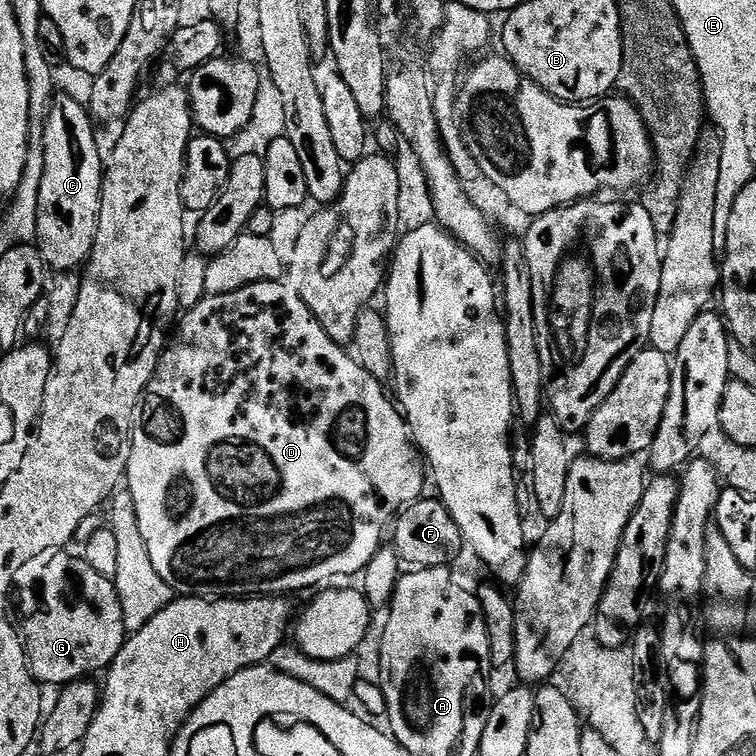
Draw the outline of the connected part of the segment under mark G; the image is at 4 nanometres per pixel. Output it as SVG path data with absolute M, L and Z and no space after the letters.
M56 550L51 554L45 555L39 560L31 560L26 562L26 566L22 566L22 570L16 572L15 583L28 584L28 589L20 596L20 616L24 621L18 624L19 631L22 633L22 643L24 646L24 655L28 657L28 670L32 673L32 677L41 685L56 684L55 686L63 686L72 684L75 680L82 680L91 677L91 672L103 673L105 669L111 665L113 658L124 649L126 633L124 630L124 619L122 618L122 602L116 593L115 583L109 577L98 574L98 570L91 568L86 561L79 555L67 556L67 551Z

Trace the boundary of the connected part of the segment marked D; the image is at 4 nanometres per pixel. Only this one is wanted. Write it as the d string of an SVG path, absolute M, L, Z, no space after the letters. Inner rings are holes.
M267 280L230 294L205 295L198 306L187 309L183 316L179 321L180 329L179 324L175 329L176 341L165 347L152 381L144 389L142 407L132 421L132 449L126 473L126 490L134 498L134 510L138 510L138 530L142 530L142 542L146 542L146 554L150 554L154 570L158 570L158 578L169 584L176 594L196 594L201 591L199 588L205 588L216 598L255 598L283 597L288 594L284 592L300 592L303 588L315 589L327 585L335 581L332 580L335 576L363 573L370 558L374 558L382 546L383 540L380 539L384 531L386 536L394 517L409 504L421 499L423 492L420 491L424 488L421 461L407 419L390 396L388 401L385 385L366 374L355 356L328 337L314 314L310 314L306 302L302 302L296 293L295 287L287 282ZM176 476L188 476L188 480L192 480L192 488L196 488L196 508L188 512L188 520L172 520L172 516L168 516L168 508L164 508L164 488L168 488Z

